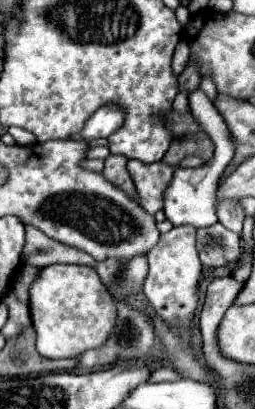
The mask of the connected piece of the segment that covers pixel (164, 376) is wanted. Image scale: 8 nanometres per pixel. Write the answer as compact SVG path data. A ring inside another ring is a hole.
M170 366L166 368L160 368L152 374L152 382L172 382L172 380L178 380L178 372Z

